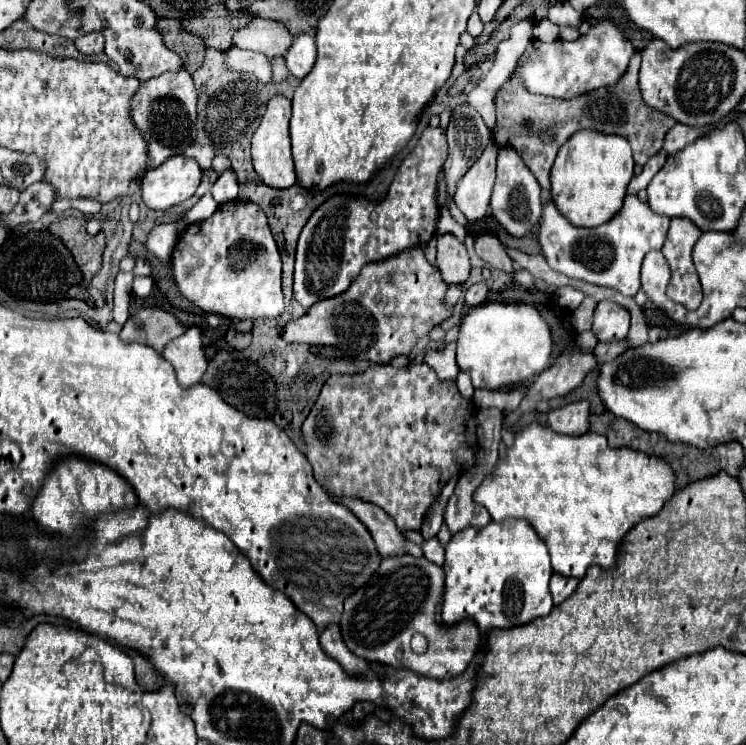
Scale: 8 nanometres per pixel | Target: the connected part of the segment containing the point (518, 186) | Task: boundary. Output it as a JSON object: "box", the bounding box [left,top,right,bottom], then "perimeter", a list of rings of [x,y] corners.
{"box":[491,146,541,238],"perimeter":[[[511,146],[501,148],[497,156],[497,180],[491,194],[491,214],[511,236],[517,238],[525,236],[541,218],[541,186]]]}

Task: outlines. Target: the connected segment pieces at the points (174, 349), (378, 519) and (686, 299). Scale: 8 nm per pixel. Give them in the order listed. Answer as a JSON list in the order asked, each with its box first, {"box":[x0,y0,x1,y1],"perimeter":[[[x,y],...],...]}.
[{"box":[163,328,207,388],"perimeter":[[[187,328],[187,332],[179,338],[173,338],[165,350],[163,358],[175,368],[177,382],[183,388],[189,388],[201,382],[201,376],[207,368],[207,358],[201,346],[201,336],[197,328]]]},{"box":[329,494,407,556],"perimeter":[[[329,494],[329,496],[335,502],[349,508],[365,524],[365,528],[369,530],[371,538],[375,540],[377,552],[381,556],[401,556],[403,554],[407,540],[401,534],[401,530],[395,526],[393,518],[389,514],[385,514],[375,504],[369,504],[369,502],[359,500],[359,498],[337,498],[333,494]]]},{"box":[663,218,701,308],"perimeter":[[[671,218],[669,234],[663,244],[663,256],[671,268],[671,282],[667,286],[667,296],[681,302],[687,308],[697,308],[701,304],[701,286],[693,266],[693,246],[701,230],[685,218]]]}]

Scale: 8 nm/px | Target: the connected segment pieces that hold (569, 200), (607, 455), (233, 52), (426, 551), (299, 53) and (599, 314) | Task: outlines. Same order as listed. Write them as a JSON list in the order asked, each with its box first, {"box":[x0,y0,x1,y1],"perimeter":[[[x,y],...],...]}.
[{"box":[551,130,633,226],"perimeter":[[[589,130],[577,132],[559,148],[551,168],[553,202],[573,226],[601,226],[621,210],[627,186],[633,178],[633,166],[631,148],[623,136]]]},{"box":[473,424,673,578],"perimeter":[[[527,424],[515,434],[515,442],[507,448],[507,456],[499,458],[495,470],[475,490],[473,500],[483,504],[495,522],[505,518],[527,520],[549,546],[553,570],[561,576],[581,578],[591,564],[613,568],[621,538],[643,518],[655,516],[673,494],[673,470],[653,454],[631,448],[611,448],[607,436],[591,430],[581,436],[565,436],[553,432],[549,426]]]},{"box":[223,46,271,84],"perimeter":[[[231,46],[229,50],[225,50],[223,56],[225,56],[225,66],[229,70],[253,74],[263,84],[271,82],[271,64],[269,64],[267,56],[261,56],[257,52],[239,50],[235,46]]]},{"box":[422,538,445,566],"perimeter":[[[431,538],[422,545],[423,555],[431,562],[442,566],[445,561],[445,550],[441,546],[438,538]]]},{"box":[285,34,317,80],"perimeter":[[[299,34],[293,38],[293,44],[285,54],[285,62],[289,72],[301,80],[311,72],[315,64],[315,56],[317,56],[315,40],[309,34]]]},{"box":[593,300,629,342],"perimeter":[[[601,300],[593,316],[593,332],[599,342],[625,338],[629,332],[629,312],[613,300]]]}]

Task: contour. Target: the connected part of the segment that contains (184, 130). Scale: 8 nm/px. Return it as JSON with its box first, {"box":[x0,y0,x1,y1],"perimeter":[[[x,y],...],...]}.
{"box":[129,68,197,168],"perimeter":[[[181,68],[177,72],[165,72],[155,76],[147,82],[141,82],[139,90],[135,92],[129,108],[129,118],[147,144],[147,158],[149,168],[157,168],[167,158],[183,154],[189,144],[195,142],[195,106],[197,106],[197,92],[191,80],[191,74]]]}

